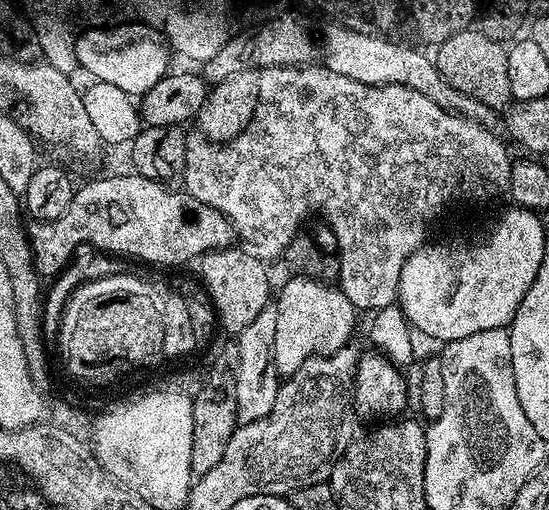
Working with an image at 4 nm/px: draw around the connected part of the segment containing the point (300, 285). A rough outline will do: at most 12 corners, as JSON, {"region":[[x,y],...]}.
{"region":[[291,276],[274,301],[280,377],[352,343],[343,289]]}

